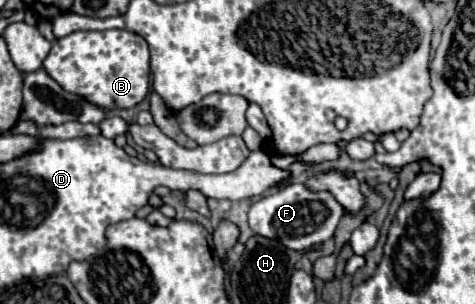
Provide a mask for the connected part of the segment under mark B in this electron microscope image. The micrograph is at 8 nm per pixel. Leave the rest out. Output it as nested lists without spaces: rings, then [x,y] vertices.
[[[125,29],[77,31],[53,43],[43,69],[65,91],[105,107],[105,111],[131,109],[149,93],[149,49],[147,41]]]

